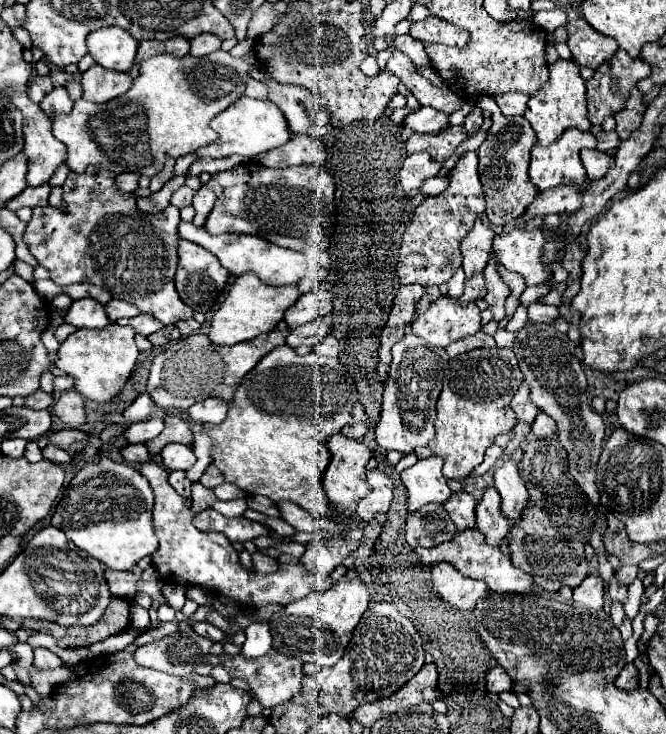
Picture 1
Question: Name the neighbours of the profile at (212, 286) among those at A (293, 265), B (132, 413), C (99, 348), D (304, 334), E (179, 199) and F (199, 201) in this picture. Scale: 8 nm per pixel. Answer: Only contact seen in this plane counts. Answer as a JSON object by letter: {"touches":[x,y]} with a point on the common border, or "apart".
{"A":{"touches":[209,252]},"B":"apart","C":"apart","D":"apart","E":"apart","F":"apart"}

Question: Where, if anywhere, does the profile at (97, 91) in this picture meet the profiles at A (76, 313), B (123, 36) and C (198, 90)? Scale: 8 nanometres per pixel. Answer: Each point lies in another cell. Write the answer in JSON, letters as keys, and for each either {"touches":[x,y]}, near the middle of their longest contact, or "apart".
{"A":"apart","B":{"touches":[110,68]},"C":{"touches":[109,99]}}

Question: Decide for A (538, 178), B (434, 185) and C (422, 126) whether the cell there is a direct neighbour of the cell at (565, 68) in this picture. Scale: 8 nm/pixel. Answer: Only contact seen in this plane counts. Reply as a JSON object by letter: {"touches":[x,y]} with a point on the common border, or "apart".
{"A":{"touches":[561,133]},"B":"apart","C":"apart"}

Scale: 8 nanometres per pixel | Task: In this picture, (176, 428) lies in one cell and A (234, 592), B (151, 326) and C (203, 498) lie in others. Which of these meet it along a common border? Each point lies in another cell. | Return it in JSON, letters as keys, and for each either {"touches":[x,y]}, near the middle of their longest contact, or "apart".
{"A":{"touches":[148,456]},"B":"apart","C":"apart"}

